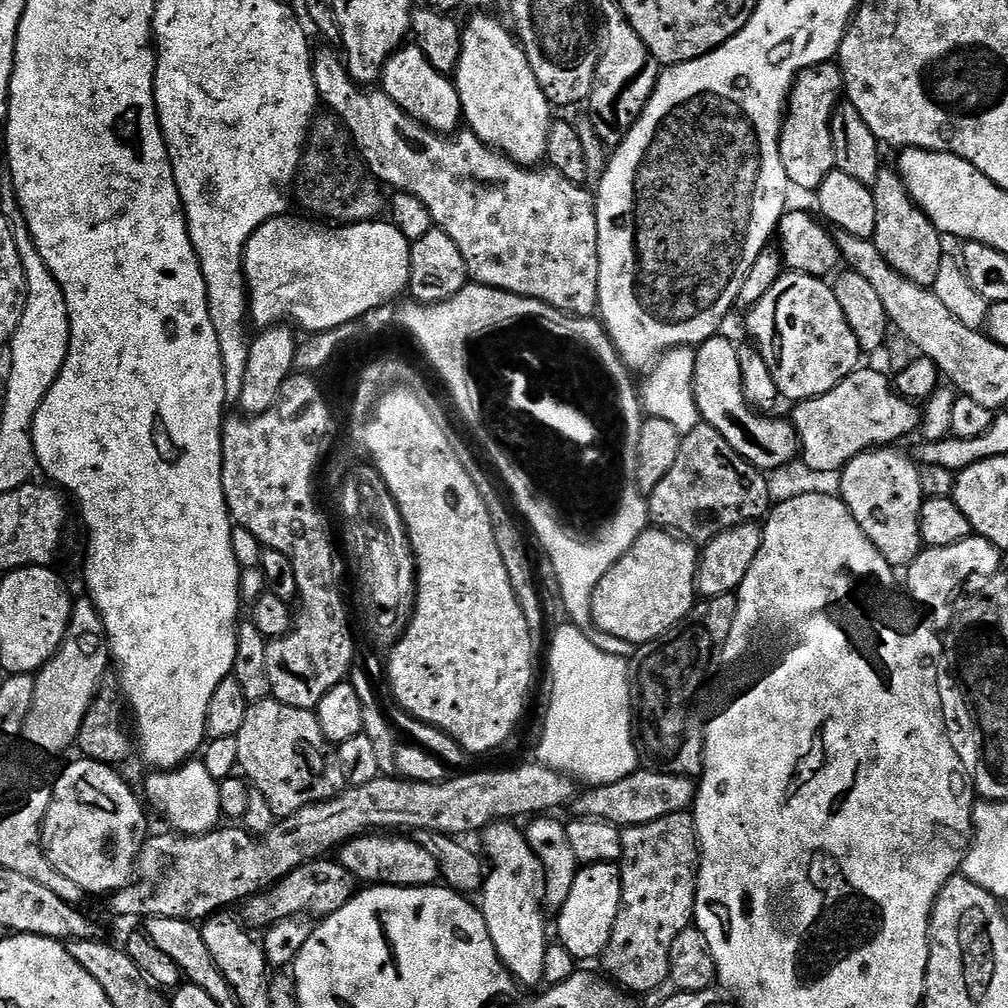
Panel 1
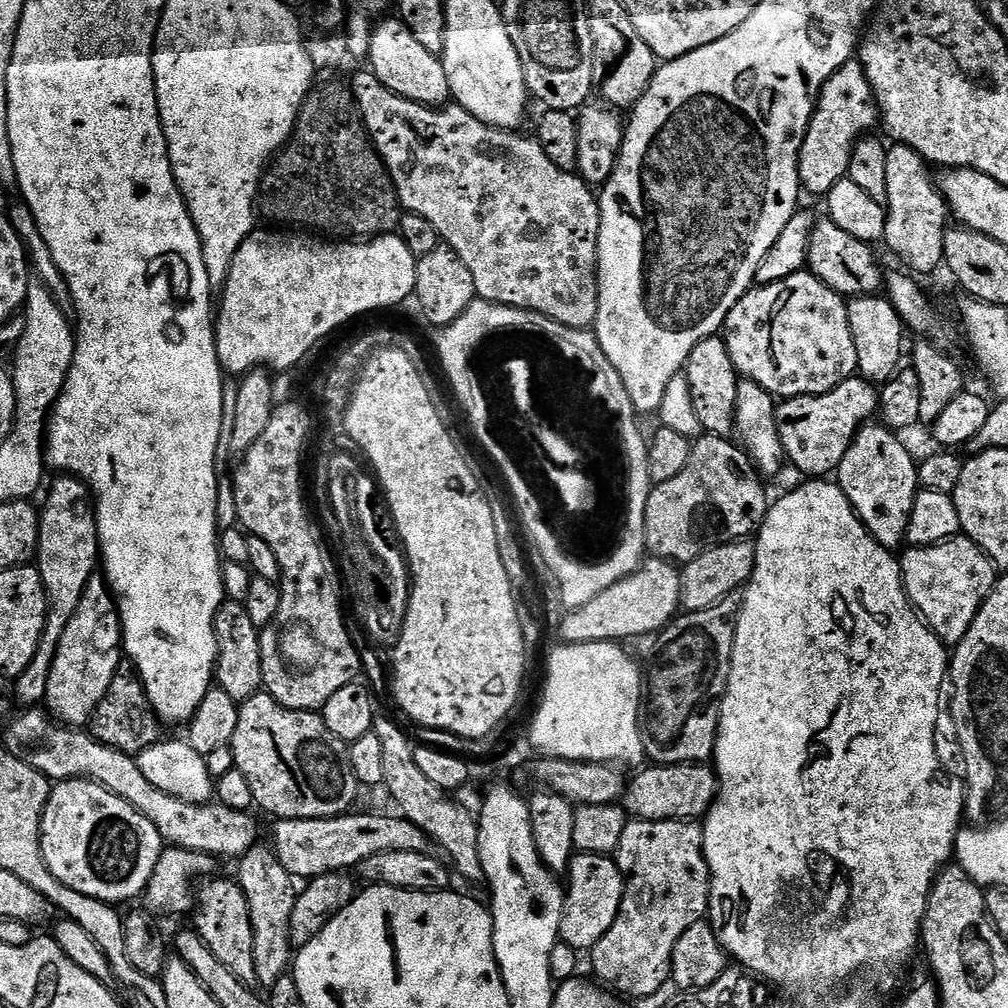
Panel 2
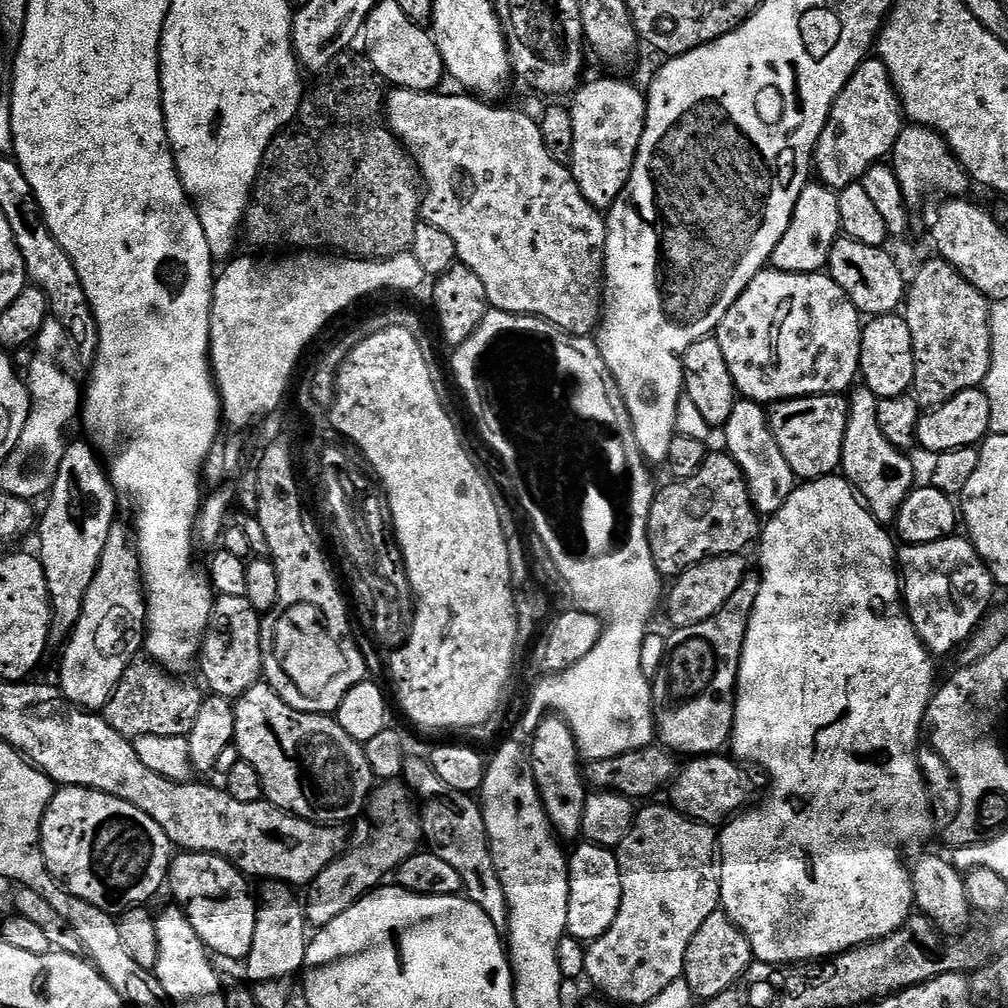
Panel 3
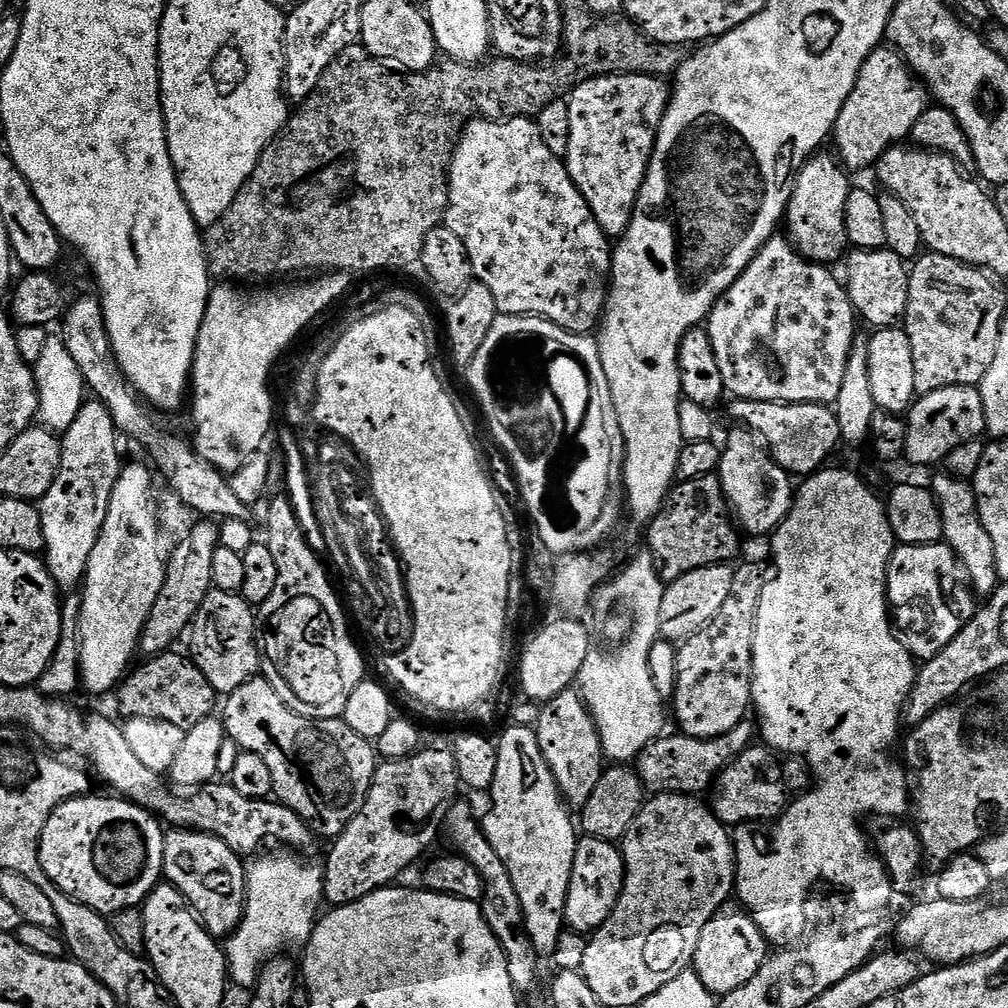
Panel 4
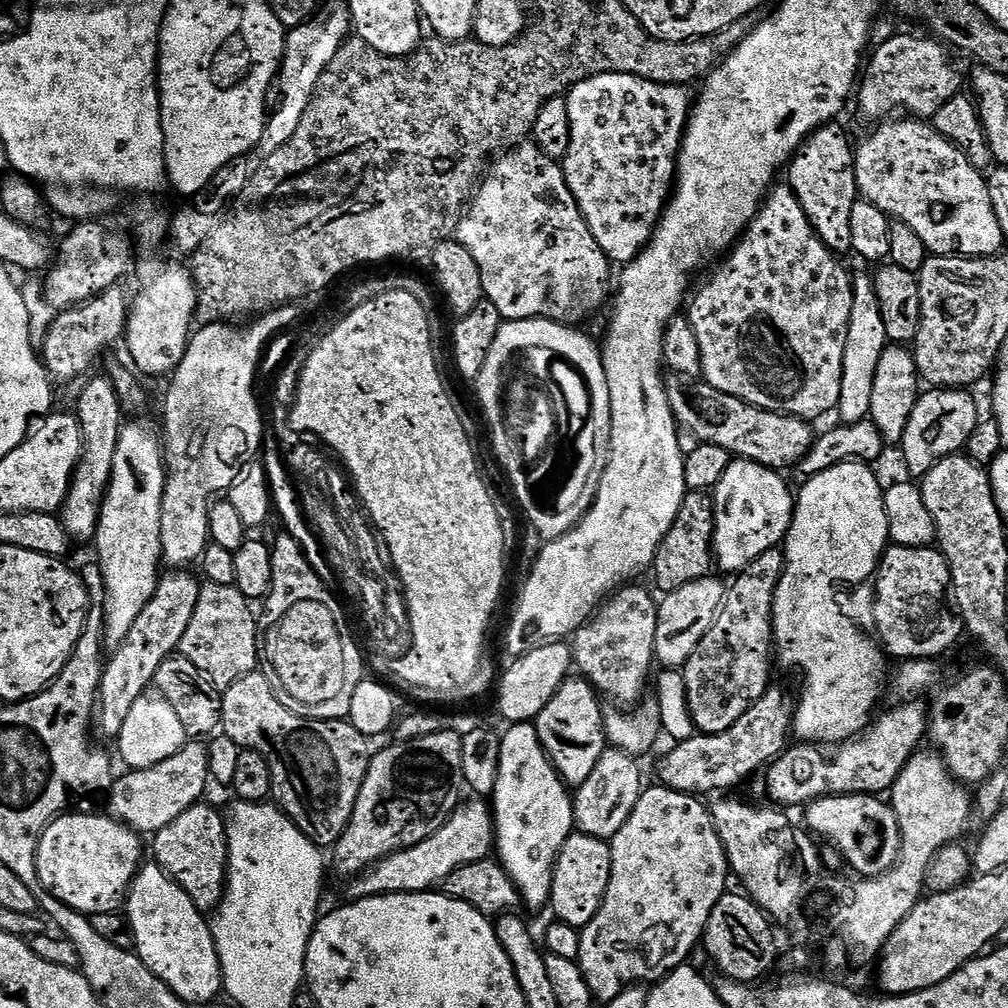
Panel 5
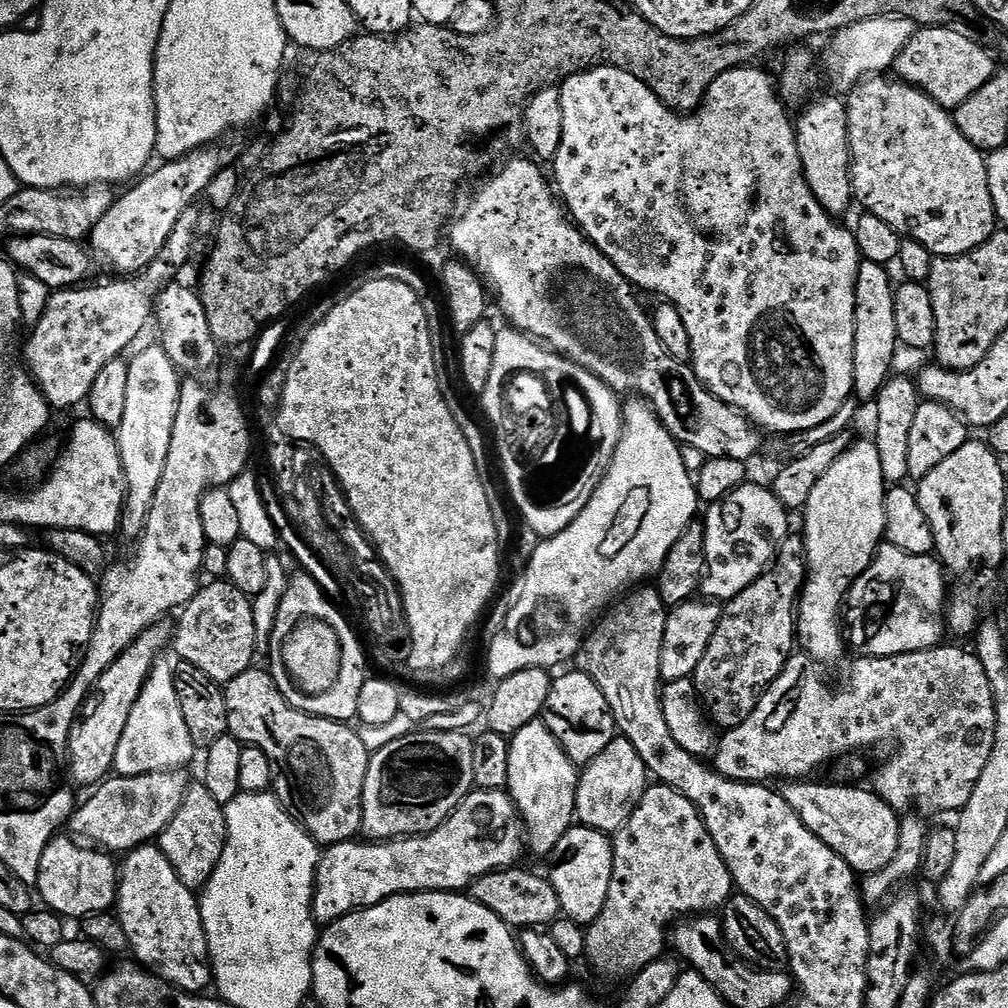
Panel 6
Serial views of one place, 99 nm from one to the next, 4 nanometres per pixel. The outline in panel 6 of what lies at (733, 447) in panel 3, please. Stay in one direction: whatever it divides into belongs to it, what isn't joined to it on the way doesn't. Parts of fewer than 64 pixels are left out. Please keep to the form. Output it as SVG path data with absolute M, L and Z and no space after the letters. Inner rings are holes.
M745 482L726 498L707 505L708 517L702 520L706 534L706 571L700 592L713 602L733 600L771 565L777 548L790 534L789 509L778 502L771 487Z

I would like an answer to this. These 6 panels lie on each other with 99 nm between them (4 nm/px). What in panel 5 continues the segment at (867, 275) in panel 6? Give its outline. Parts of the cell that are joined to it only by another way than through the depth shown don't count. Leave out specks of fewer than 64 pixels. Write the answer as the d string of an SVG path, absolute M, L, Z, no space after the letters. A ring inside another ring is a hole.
M864 272L855 273L852 282L850 326L846 334L846 350L842 358L842 394L838 405L841 421L856 424L870 416L870 402L874 398L874 378L878 374L878 362L890 347L886 334L886 322L882 318L882 306L878 302L876 281Z

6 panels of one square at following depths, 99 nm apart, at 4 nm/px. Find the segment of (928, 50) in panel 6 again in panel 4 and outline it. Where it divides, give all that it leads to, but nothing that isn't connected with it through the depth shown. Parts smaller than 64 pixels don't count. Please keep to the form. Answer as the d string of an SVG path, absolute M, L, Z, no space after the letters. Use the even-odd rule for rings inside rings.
M891 46L875 48L870 58L862 66L858 74L858 82L854 82L854 90L850 90L850 98L842 106L842 114L838 114L834 129L835 151L838 159L849 173L855 174L863 168L871 169L884 156L890 148L903 145L914 130L914 122L922 118L922 114L930 106L930 93L919 79L914 78L914 73L905 62L903 56Z

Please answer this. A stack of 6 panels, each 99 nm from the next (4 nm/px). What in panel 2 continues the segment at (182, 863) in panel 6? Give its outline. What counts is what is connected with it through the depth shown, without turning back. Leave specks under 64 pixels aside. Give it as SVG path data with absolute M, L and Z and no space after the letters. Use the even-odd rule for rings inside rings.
M212 878L203 885L194 905L194 931L210 946L211 952L230 969L238 979L249 986L256 984L254 966L254 934L250 926L250 910L244 892L235 879Z

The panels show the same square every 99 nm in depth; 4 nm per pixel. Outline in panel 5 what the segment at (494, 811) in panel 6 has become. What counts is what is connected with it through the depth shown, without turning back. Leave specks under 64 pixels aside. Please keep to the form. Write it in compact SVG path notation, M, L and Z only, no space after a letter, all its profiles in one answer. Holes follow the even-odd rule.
M480 798L461 803L460 807L448 817L447 822L430 838L396 852L373 864L367 872L361 872L351 881L348 888L352 900L364 900L368 896L389 896L395 892L430 892L443 885L450 874L470 862L487 860L493 855L496 842L496 822L494 813Z

